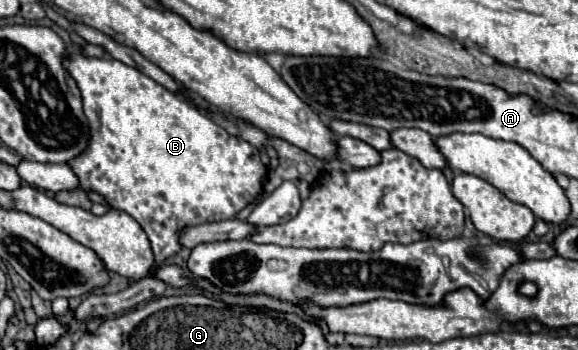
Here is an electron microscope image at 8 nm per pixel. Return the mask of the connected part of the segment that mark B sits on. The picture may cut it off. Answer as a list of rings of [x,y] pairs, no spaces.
[[[77,45],[69,53],[65,67],[81,89],[83,111],[91,125],[91,141],[87,149],[71,159],[69,167],[79,177],[83,189],[97,191],[105,197],[109,207],[129,213],[143,227],[151,241],[157,265],[181,249],[179,231],[183,227],[233,219],[263,189],[267,167],[261,163],[257,147],[229,135],[197,107],[177,93],[167,91],[135,67],[109,57],[83,57]]]

